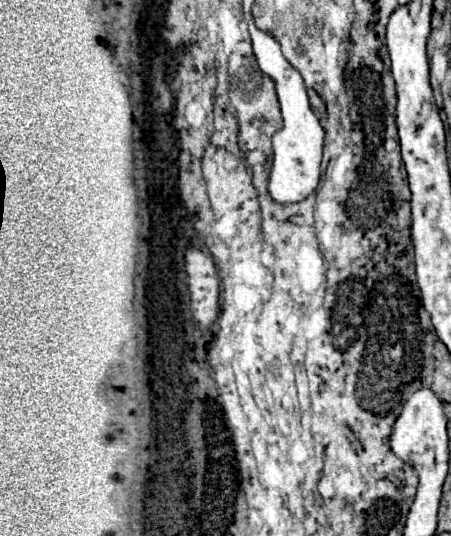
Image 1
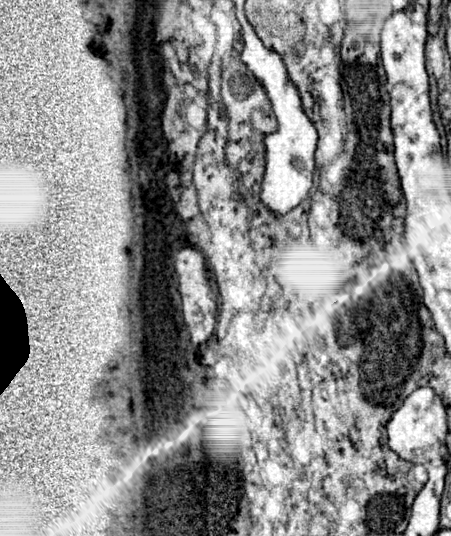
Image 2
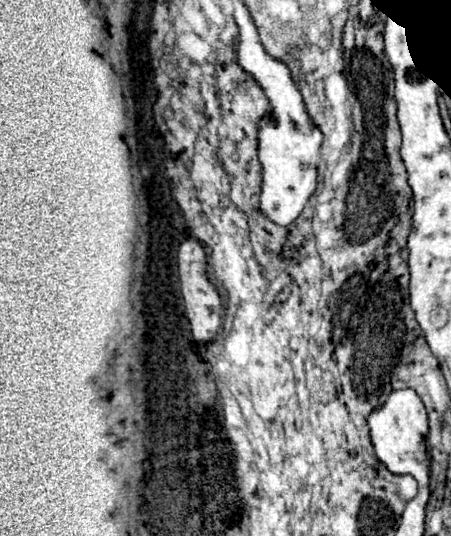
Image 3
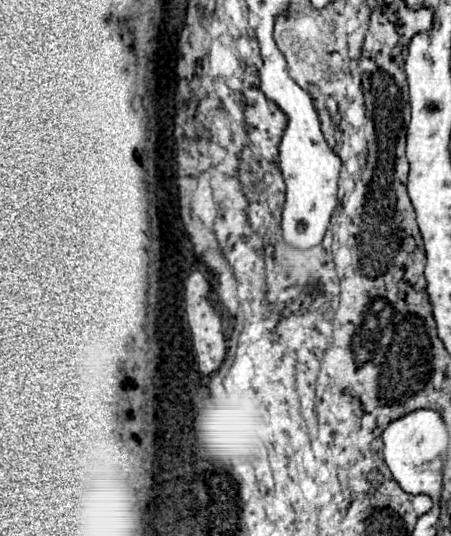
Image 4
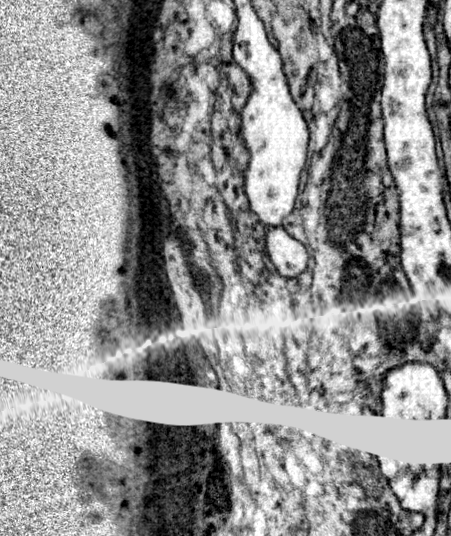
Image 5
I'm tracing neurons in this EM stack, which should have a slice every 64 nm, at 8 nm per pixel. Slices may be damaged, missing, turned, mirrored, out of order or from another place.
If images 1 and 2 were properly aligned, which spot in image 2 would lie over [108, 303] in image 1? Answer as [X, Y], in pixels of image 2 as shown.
[104, 306]

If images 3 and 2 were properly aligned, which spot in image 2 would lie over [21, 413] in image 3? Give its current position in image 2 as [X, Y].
[16, 413]

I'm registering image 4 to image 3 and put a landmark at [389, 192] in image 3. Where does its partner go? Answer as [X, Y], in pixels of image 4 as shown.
[399, 223]

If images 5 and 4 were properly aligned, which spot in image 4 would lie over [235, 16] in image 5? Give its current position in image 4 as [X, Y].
[257, 50]

